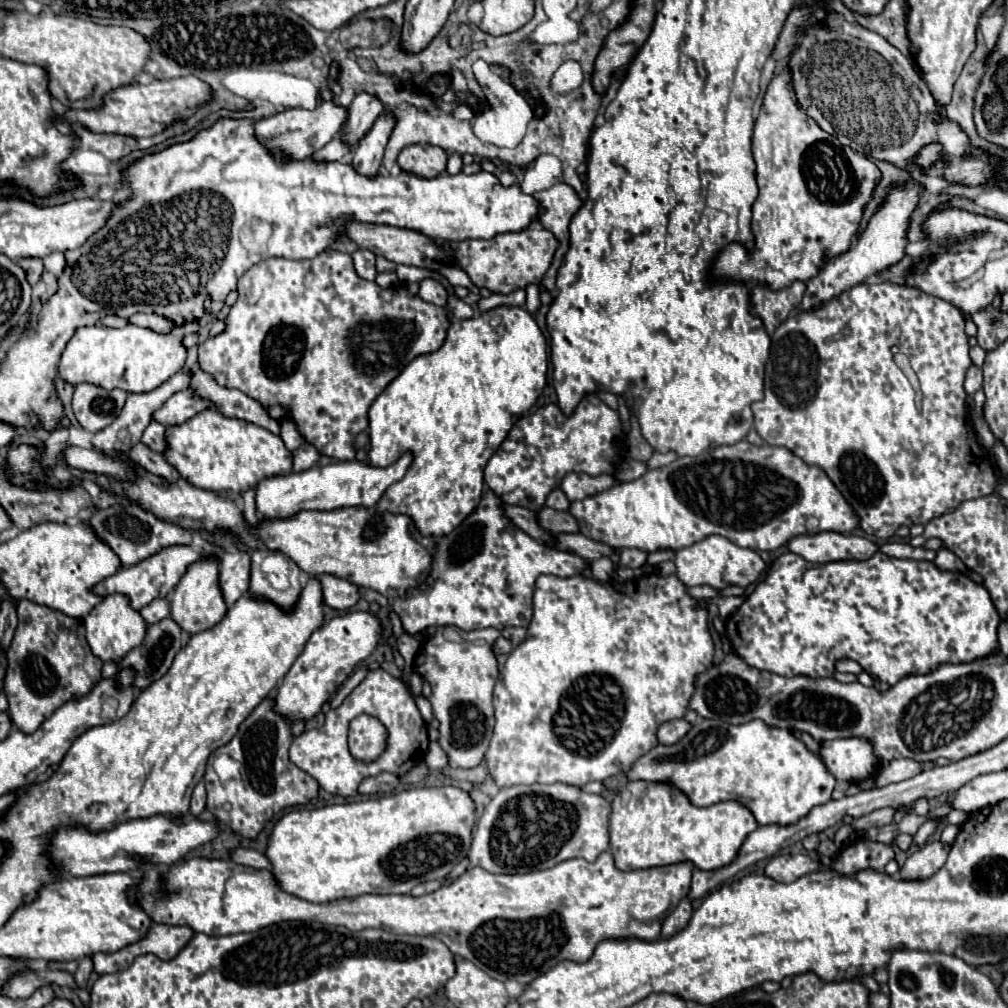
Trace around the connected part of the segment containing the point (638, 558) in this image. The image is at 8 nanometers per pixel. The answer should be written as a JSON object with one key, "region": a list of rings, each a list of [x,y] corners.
{"region":[[[627,548],[627,550],[621,550],[619,566],[621,566],[621,568],[639,568],[639,566],[645,564],[645,560],[647,560],[647,552],[645,552],[645,550]]]}

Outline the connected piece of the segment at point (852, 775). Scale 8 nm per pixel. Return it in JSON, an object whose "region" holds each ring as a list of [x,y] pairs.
{"region":[[[839,738],[839,740],[823,742],[821,758],[829,768],[829,772],[841,782],[857,782],[857,780],[869,778],[871,774],[877,772],[877,766],[881,764],[881,760],[873,754],[871,744],[867,744],[867,740],[855,740],[855,738]]]}

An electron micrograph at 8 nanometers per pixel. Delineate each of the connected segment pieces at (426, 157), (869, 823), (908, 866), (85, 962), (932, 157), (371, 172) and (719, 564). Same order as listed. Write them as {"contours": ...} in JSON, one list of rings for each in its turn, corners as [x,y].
{"contours":[[[[415,144],[399,152],[397,164],[403,172],[411,172],[419,178],[435,178],[445,172],[447,152],[439,146]]],[[[886,807],[875,810],[870,814],[855,819],[852,823],[852,827],[855,830],[866,831],[872,827],[882,827],[890,824],[893,821],[896,808]]],[[[927,842],[925,848],[913,852],[903,868],[899,870],[899,876],[903,880],[923,880],[933,876],[947,860],[949,844],[945,842]]],[[[85,956],[81,962],[79,962],[79,968],[75,972],[75,982],[81,986],[81,988],[87,988],[87,980],[93,972],[93,960],[89,956]]],[[[927,144],[927,148],[921,148],[919,156],[915,158],[917,166],[919,166],[919,174],[925,174],[925,170],[939,158],[939,144]]],[[[389,112],[381,114],[373,124],[373,128],[367,132],[367,136],[353,150],[351,164],[359,174],[373,178],[381,172],[383,150],[387,146],[387,136],[391,134],[393,126],[395,126],[395,118]]],[[[715,534],[703,538],[701,542],[687,546],[687,548],[677,550],[675,566],[677,566],[677,576],[679,576],[679,580],[683,580],[683,584],[687,584],[687,586],[709,584],[717,590],[723,590],[733,584],[745,588],[745,586],[757,582],[765,570],[765,562],[755,550],[739,548],[739,546],[731,544],[731,540],[727,540],[723,536],[715,536]]]]}

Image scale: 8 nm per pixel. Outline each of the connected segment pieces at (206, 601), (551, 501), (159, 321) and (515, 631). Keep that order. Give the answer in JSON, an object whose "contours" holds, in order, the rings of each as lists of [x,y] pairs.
{"contours":[[[[209,556],[205,560],[199,560],[187,568],[179,584],[175,586],[171,594],[171,618],[187,632],[199,632],[199,628],[211,628],[211,624],[217,624],[223,618],[223,612],[227,612],[227,604],[221,594],[219,586],[219,558]]],[[[555,488],[555,490],[549,492],[549,496],[545,500],[545,506],[555,508],[555,510],[567,510],[569,508],[569,500],[567,500],[567,496],[559,488]]],[[[137,312],[129,318],[131,324],[137,324],[137,326],[145,326],[145,328],[151,328],[155,332],[169,332],[171,328],[171,320],[167,320],[165,316],[159,316],[159,314],[143,314],[143,312]]],[[[513,626],[513,628],[505,628],[501,634],[503,634],[505,638],[509,638],[509,640],[513,642],[513,646],[517,646],[517,644],[521,644],[521,642],[525,640],[527,630],[525,630],[525,628],[517,628],[517,626]]]]}

